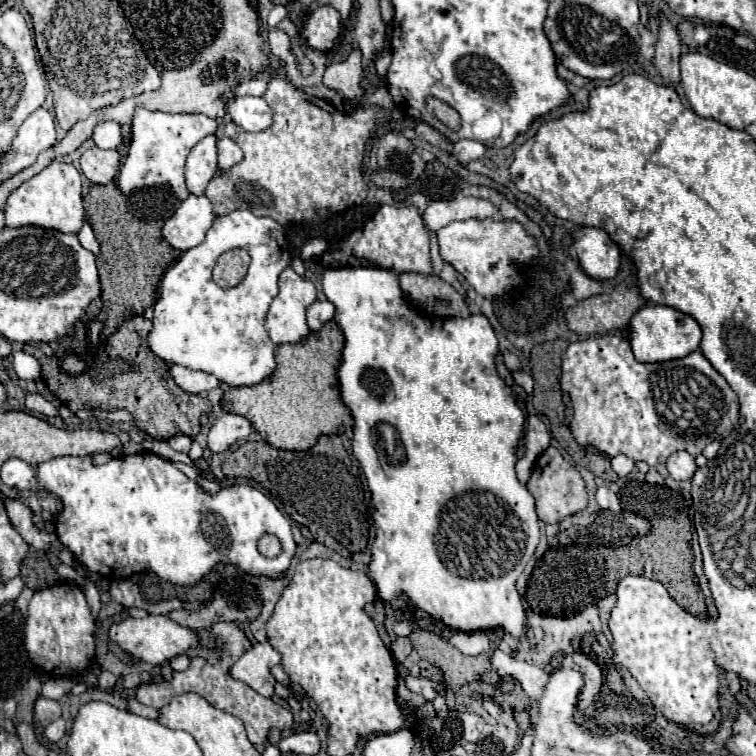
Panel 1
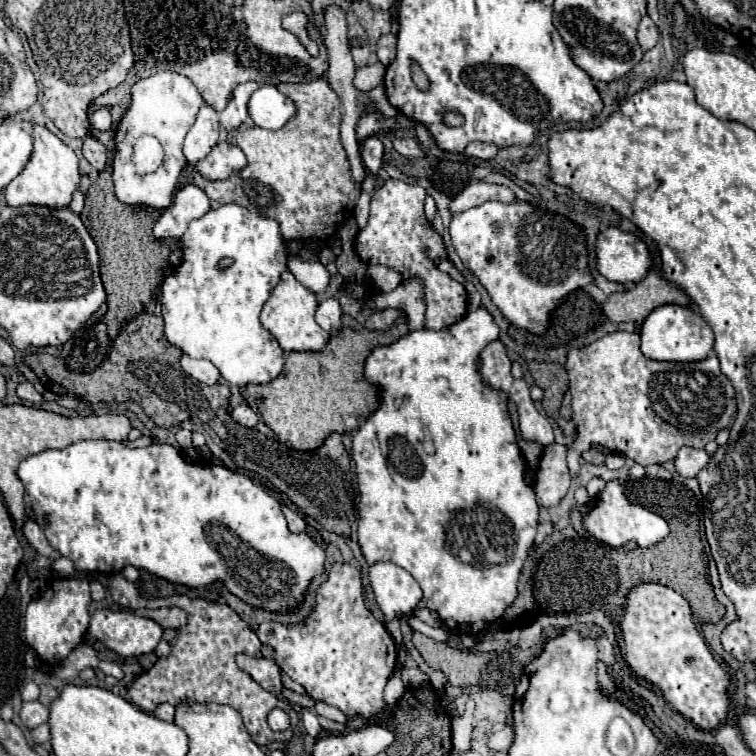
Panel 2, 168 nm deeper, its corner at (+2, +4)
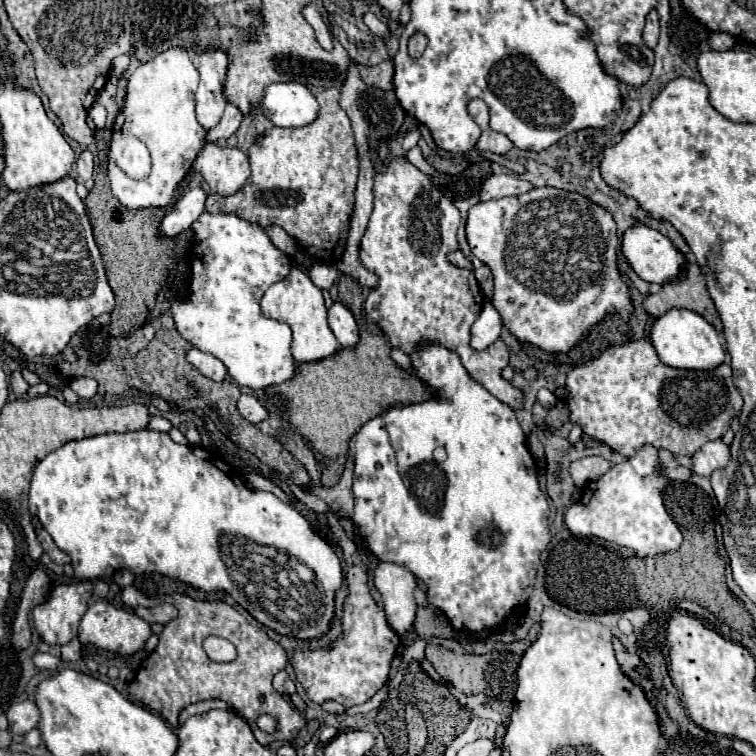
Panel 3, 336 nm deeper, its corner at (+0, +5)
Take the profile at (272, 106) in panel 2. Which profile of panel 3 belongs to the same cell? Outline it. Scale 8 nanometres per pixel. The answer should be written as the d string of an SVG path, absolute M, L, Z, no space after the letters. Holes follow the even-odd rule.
M270 84L260 102L260 110L274 126L298 128L316 118L318 102L304 84Z

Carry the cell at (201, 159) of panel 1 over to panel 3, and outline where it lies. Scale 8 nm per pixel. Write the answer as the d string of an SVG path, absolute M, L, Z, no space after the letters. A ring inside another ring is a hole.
M208 52L198 56L200 86L196 90L196 118L204 130L212 130L226 108L222 84L226 76L228 56L224 52Z

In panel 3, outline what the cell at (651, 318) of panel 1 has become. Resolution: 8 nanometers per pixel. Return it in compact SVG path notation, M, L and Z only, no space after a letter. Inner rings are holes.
M672 308L666 314L662 314L654 324L650 332L652 344L656 348L656 354L660 362L672 368L684 368L684 370L712 370L718 364L724 362L724 348L720 344L718 332L696 312Z

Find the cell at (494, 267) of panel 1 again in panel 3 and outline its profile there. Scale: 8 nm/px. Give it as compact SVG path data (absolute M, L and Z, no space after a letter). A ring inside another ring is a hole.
M532 188L518 198L478 202L468 210L466 240L494 276L492 304L500 312L504 326L522 342L530 342L546 352L568 352L580 342L592 324L600 322L612 308L632 310L630 292L618 274L618 236L612 216L588 198L558 188Z

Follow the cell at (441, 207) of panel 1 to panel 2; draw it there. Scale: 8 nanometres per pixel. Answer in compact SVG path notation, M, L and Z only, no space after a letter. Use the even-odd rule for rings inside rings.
M476 181L476 183L470 183L458 197L452 199L450 211L452 213L462 213L462 211L478 207L486 201L512 203L514 199L516 199L516 195L510 187L496 185L496 183L486 183L486 181Z

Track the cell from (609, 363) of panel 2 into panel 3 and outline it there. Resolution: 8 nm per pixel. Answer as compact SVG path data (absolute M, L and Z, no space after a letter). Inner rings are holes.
M650 338L632 340L620 346L608 346L600 356L572 368L566 378L566 390L570 392L570 420L578 424L584 434L608 444L614 452L630 458L642 446L654 446L668 450L674 456L692 456L700 446L710 440L718 440L730 428L730 422L742 410L742 396L732 382L728 364L720 364L714 370L678 370L662 364Z

